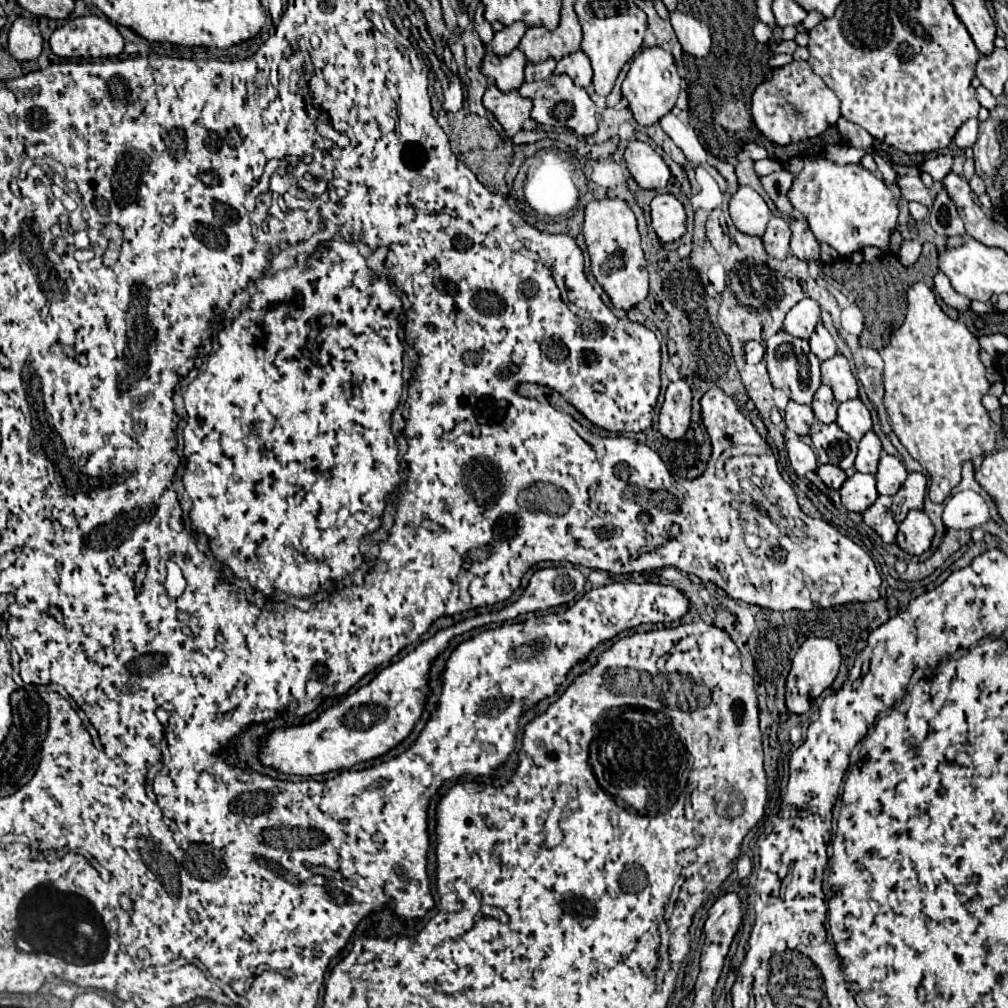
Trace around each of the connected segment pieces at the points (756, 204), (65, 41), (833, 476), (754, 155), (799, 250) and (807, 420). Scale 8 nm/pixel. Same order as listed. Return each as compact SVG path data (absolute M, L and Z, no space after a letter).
M740 187L730 199L730 217L738 231L752 237L762 237L768 225L770 209L752 187Z
M88 15L68 19L50 37L54 55L62 59L102 59L116 57L124 49L124 39L118 29L102 17Z
M820 465L816 475L830 487L830 489L840 489L842 483L846 481L846 473L840 467L834 465Z
M748 143L748 145L742 145L742 153L746 153L750 159L766 159L768 155L766 155L766 149L764 147L760 147L760 145L756 145L756 143Z
M794 219L790 221L790 229L792 229L792 241L790 241L792 255L796 255L802 261L820 261L820 243L808 229L808 223Z
M788 401L786 405L786 415L784 415L788 431L796 435L808 435L812 423L814 423L814 413L810 405L800 405L796 401Z

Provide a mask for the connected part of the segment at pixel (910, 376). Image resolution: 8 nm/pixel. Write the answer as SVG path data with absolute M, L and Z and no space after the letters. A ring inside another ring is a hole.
M914 283L908 293L906 293L906 299L908 299L908 313L906 313L906 321L900 329L896 329L892 333L892 339L890 339L890 345L886 345L880 355L884 359L884 407L886 407L886 413L890 415L890 425L892 425L892 431L896 433L896 437L900 439L900 443L906 447L906 451L928 471L930 475L930 487L928 487L928 497L934 501L934 503L942 503L950 491L960 483L960 469L962 469L962 463L968 461L968 459L976 459L976 457L982 457L986 453L990 453L994 447L996 447L996 431L992 429L992 421L988 417L988 411L984 409L982 405L982 397L988 393L990 389L990 381L986 379L986 369L978 357L978 339L968 331L968 327L960 321L952 321L936 303L934 299L934 293L924 285L924 283Z

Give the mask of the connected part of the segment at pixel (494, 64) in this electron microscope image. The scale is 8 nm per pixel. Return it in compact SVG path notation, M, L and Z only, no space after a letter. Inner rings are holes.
M518 49L504 57L498 57L488 51L482 59L482 73L488 79L494 79L494 85L502 93L510 93L512 89L518 89L524 83L524 65L526 57Z

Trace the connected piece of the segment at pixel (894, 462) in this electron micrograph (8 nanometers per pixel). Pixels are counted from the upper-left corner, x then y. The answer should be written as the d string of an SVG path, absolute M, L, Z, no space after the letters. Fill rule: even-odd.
M882 453L880 457L880 465L876 471L876 489L880 495L896 495L896 491L902 487L902 483L906 481L906 467L900 459Z

